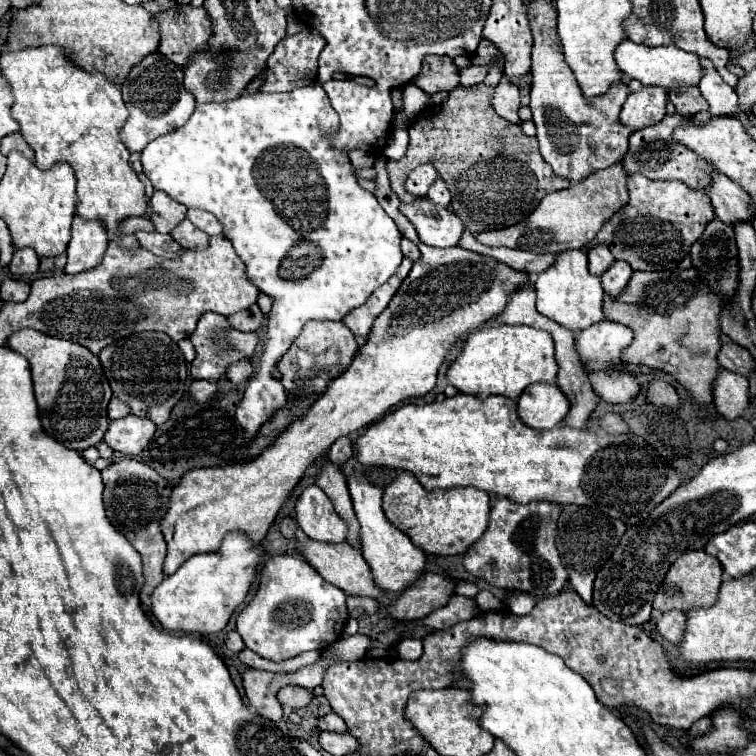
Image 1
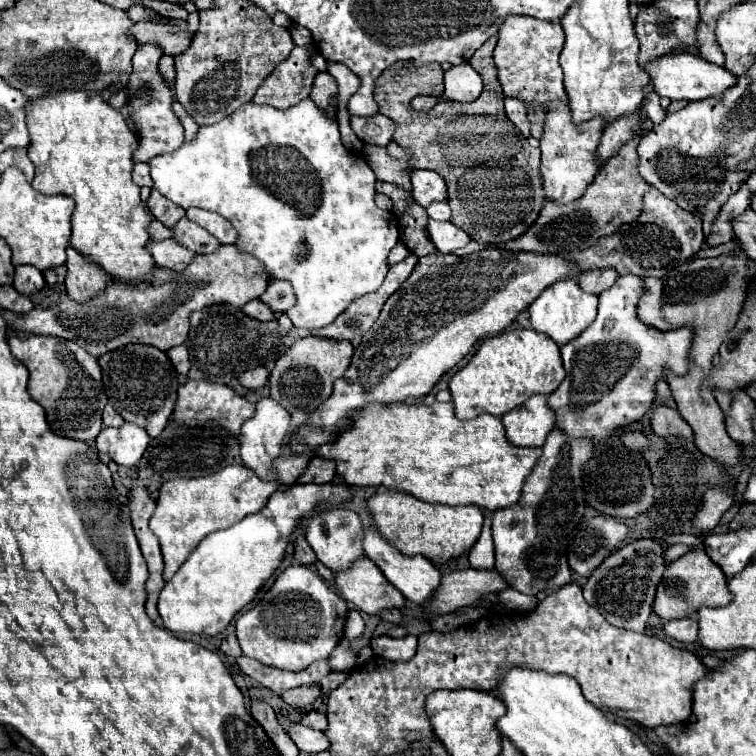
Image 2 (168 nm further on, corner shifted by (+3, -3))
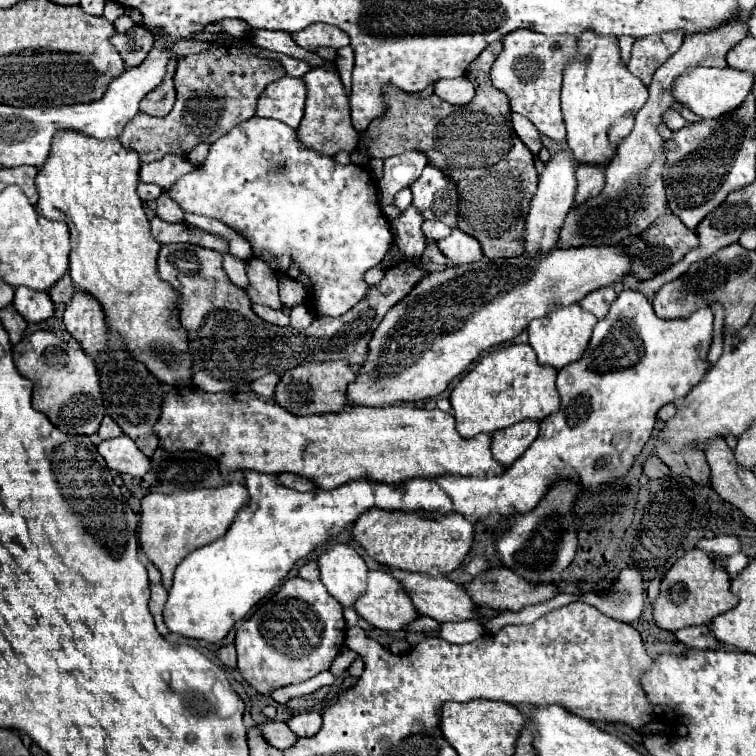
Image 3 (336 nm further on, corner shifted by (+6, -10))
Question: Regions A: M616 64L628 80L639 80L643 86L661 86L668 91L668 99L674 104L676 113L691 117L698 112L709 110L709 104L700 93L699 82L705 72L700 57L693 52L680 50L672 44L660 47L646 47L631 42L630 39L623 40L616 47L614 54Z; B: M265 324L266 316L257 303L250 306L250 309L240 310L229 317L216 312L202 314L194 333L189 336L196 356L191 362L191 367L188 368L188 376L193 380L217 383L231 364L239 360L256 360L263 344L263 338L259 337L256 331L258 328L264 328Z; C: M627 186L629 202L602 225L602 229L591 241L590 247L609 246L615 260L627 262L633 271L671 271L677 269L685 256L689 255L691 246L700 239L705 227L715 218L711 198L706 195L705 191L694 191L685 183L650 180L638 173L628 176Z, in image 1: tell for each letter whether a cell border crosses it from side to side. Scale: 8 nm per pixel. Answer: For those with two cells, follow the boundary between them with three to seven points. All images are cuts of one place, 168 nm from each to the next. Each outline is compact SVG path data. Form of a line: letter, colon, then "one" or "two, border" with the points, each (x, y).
A: two, border (696, 87), (694, 85), (672, 87), (668, 91)
B: two, border (229, 317), (229, 323), (236, 329), (255, 331)
C: one

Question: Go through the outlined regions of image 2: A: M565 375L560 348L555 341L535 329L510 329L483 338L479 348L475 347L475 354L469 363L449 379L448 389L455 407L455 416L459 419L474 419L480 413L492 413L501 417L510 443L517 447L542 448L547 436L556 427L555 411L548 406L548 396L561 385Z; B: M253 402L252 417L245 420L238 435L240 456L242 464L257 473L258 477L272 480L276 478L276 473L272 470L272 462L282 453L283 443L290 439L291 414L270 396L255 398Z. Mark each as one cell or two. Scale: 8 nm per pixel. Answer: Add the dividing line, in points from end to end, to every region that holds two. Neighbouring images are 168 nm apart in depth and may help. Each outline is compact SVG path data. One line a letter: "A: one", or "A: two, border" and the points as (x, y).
A: two, border (548, 395), (545, 393), (533, 394), (521, 404), (508, 410), (501, 417)
B: one

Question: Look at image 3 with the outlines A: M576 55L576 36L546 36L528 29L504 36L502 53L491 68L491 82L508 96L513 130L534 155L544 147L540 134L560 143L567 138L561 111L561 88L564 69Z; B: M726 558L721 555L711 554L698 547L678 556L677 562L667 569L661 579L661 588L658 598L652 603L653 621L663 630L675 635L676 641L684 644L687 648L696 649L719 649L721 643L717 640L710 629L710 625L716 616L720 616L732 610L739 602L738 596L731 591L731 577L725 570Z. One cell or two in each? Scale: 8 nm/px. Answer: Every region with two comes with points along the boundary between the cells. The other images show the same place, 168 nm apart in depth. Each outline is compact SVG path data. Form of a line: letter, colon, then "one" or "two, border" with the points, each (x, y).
A: two, border (511, 113), (516, 112), (523, 115), (541, 133)
B: two, border (708, 625), (703, 623), (687, 625), (678, 629), (674, 634)

